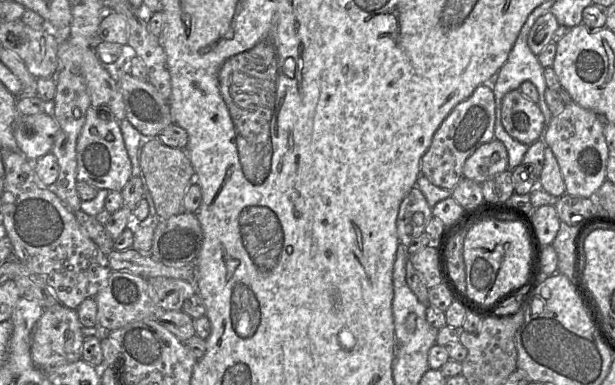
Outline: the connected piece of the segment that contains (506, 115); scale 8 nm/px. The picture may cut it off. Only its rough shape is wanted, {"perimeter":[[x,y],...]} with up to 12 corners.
{"perimeter":[[519,90],[501,103],[501,122],[515,140],[543,139],[539,105]]}

